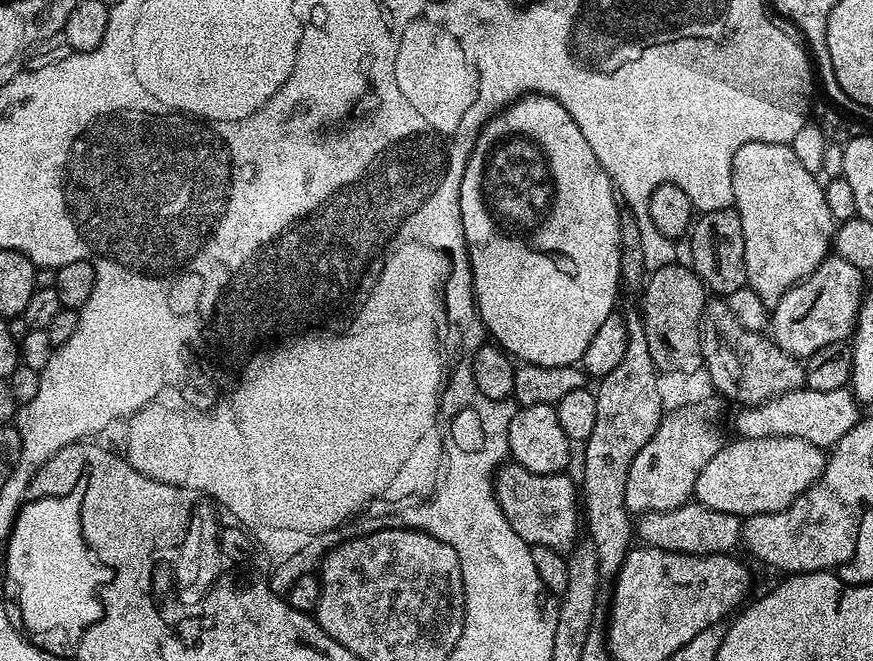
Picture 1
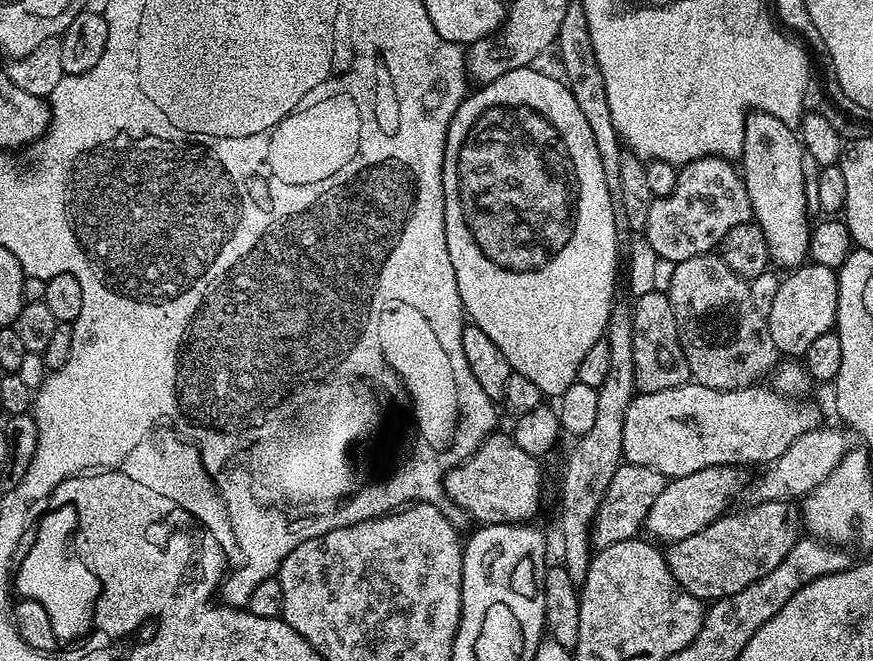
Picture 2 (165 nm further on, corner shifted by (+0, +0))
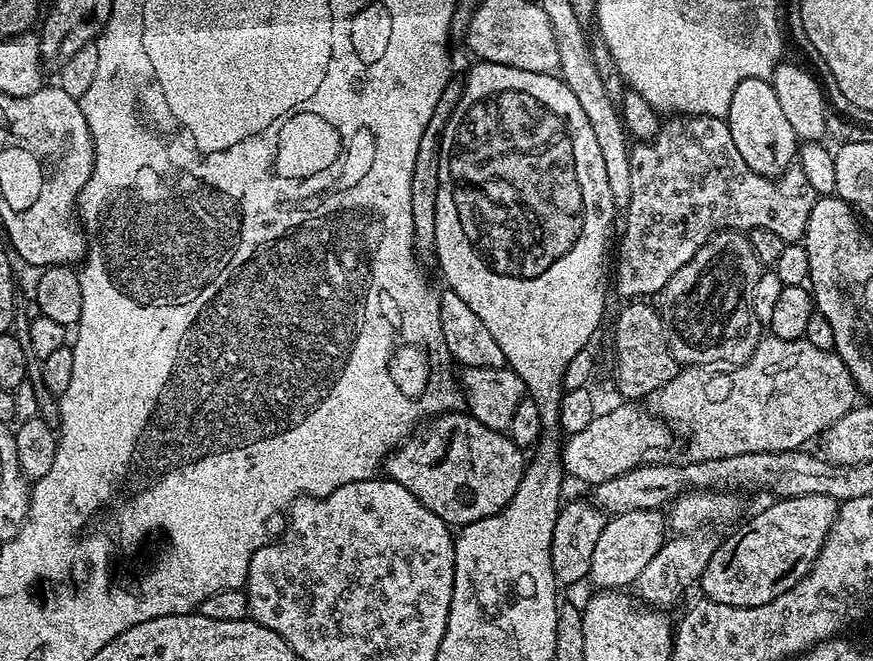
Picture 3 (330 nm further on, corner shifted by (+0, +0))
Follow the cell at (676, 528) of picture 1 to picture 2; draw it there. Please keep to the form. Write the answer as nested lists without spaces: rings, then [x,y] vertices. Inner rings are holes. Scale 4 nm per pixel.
[[[779,500],[778,502],[762,502],[761,504],[754,504],[744,507],[742,512],[733,511],[732,513],[725,514],[719,520],[715,520],[710,526],[706,526],[702,530],[698,530],[698,534],[690,534],[690,538],[682,538],[681,540],[671,541],[666,548],[666,559],[668,562],[668,569],[670,574],[674,574],[674,578],[680,585],[683,586],[687,592],[694,594],[699,600],[705,602],[715,602],[726,598],[730,594],[738,594],[738,590],[746,590],[746,586],[750,586],[757,578],[766,578],[766,574],[770,574],[770,570],[774,570],[774,566],[778,566],[786,558],[786,554],[790,554],[790,550],[795,546],[798,539],[798,520],[792,517],[792,512],[785,501]]]

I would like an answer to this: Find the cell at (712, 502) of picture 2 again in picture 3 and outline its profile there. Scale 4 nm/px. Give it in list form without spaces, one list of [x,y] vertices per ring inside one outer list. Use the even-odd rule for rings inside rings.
[[[654,508],[630,510],[630,514],[605,519],[604,529],[598,534],[598,543],[594,545],[594,554],[590,558],[587,579],[593,580],[600,590],[624,590],[635,585],[638,574],[646,570],[650,558],[654,558],[663,546],[666,539],[664,528],[666,532],[665,513]]]

